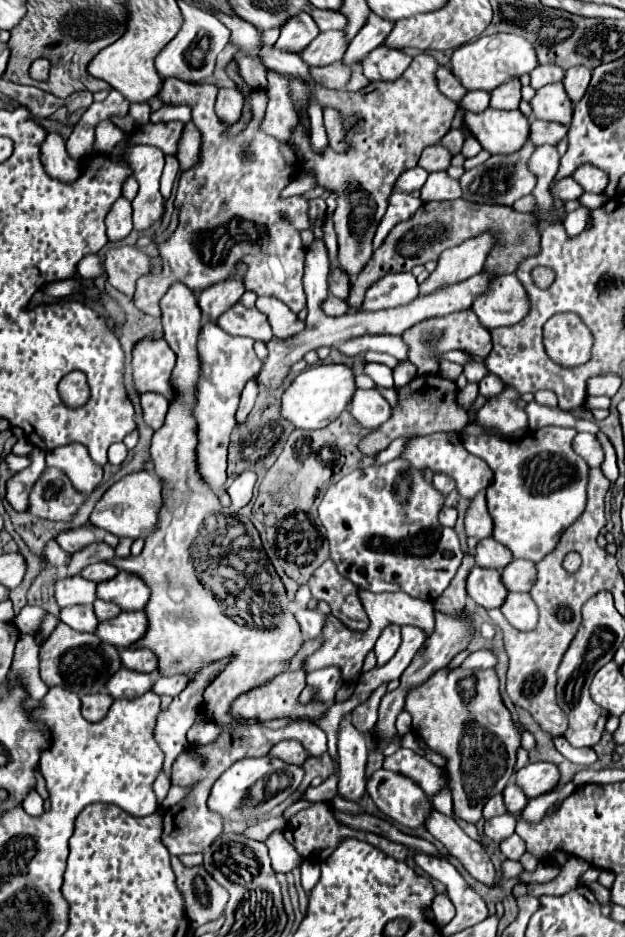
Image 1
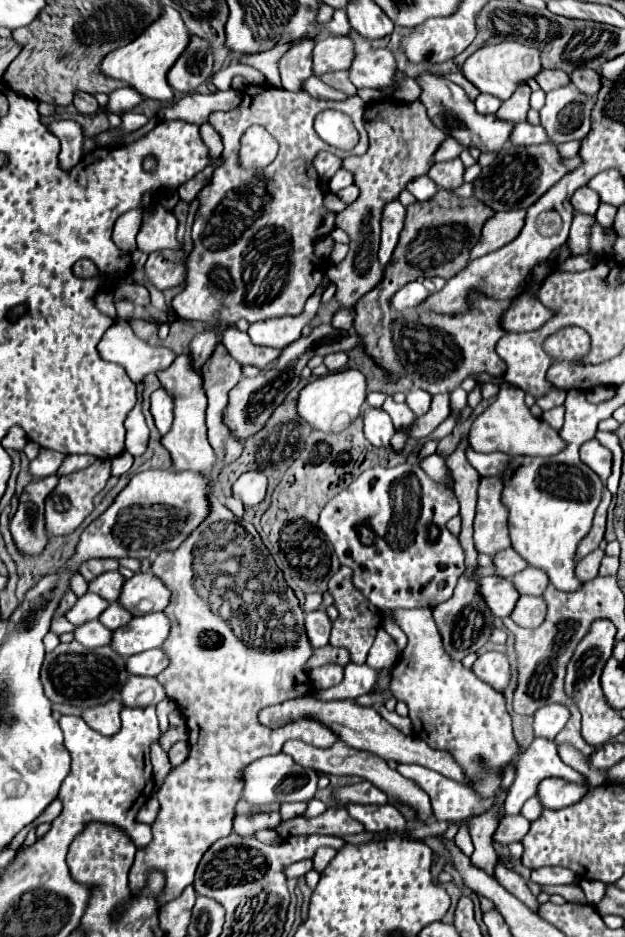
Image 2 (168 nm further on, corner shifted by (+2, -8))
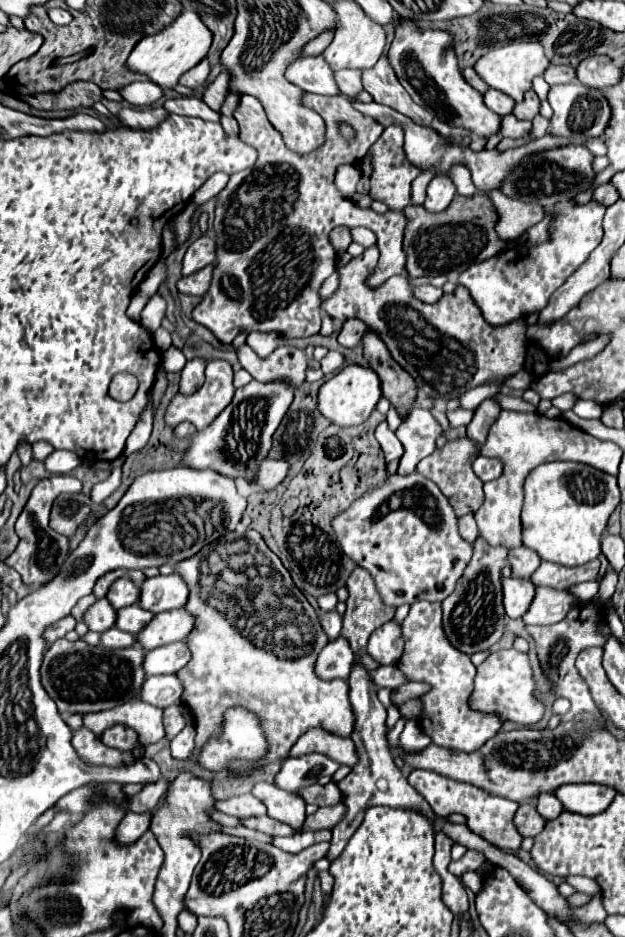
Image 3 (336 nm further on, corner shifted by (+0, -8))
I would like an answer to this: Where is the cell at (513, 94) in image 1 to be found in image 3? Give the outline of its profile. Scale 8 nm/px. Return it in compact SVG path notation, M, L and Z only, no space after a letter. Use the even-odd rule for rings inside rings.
M528 90L526 96L524 96L524 100L514 106L512 114L514 114L518 120L532 120L532 118L538 114L538 108L540 108L540 98L536 96L534 90Z

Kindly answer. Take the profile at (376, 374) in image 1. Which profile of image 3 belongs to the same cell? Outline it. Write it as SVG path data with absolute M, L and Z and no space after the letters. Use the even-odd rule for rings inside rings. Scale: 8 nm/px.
M412 408L404 416L400 428L396 430L398 440L404 446L404 456L400 458L398 472L400 474L414 472L418 460L434 452L434 442L440 434L442 434L442 426L434 420L434 416L428 410Z

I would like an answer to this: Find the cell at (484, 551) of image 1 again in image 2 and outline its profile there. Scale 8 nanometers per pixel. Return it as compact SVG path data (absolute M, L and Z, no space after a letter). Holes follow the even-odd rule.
M506 548L494 556L494 566L496 566L498 576L512 578L512 576L516 576L516 572L524 570L528 564L522 560L520 554L516 554L516 550Z

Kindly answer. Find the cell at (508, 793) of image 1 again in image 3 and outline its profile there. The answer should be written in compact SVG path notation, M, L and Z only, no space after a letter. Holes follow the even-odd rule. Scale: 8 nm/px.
M544 792L544 794L540 794L538 800L536 800L536 810L538 810L538 814L540 814L542 818L550 820L550 818L558 816L564 808L562 808L562 804L558 802L558 798L556 798L552 792Z

